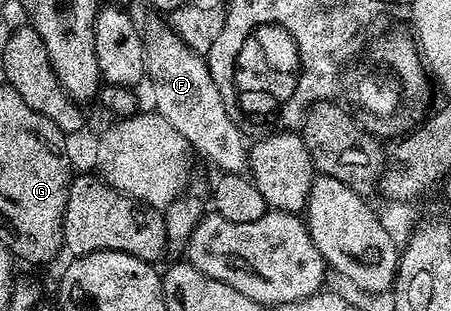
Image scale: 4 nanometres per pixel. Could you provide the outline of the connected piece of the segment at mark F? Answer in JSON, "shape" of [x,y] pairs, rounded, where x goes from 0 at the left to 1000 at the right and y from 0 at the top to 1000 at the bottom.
{"shape":[[[344,51],[317,71],[313,96],[324,248],[344,296],[344,360],[379,392],[424,476],[479,531],[486,553],[539,559],[552,540],[550,460],[543,431],[506,376],[455,186],[424,161],[357,51]]]}

